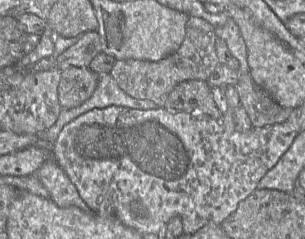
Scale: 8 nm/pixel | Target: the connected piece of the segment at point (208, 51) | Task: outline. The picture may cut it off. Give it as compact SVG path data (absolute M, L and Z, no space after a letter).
M189 16L185 37L176 51L159 61L116 60L109 74L129 96L151 100L158 107L164 107L168 95L177 84L193 79L207 81L219 63L215 51L216 38L214 27L209 22Z

